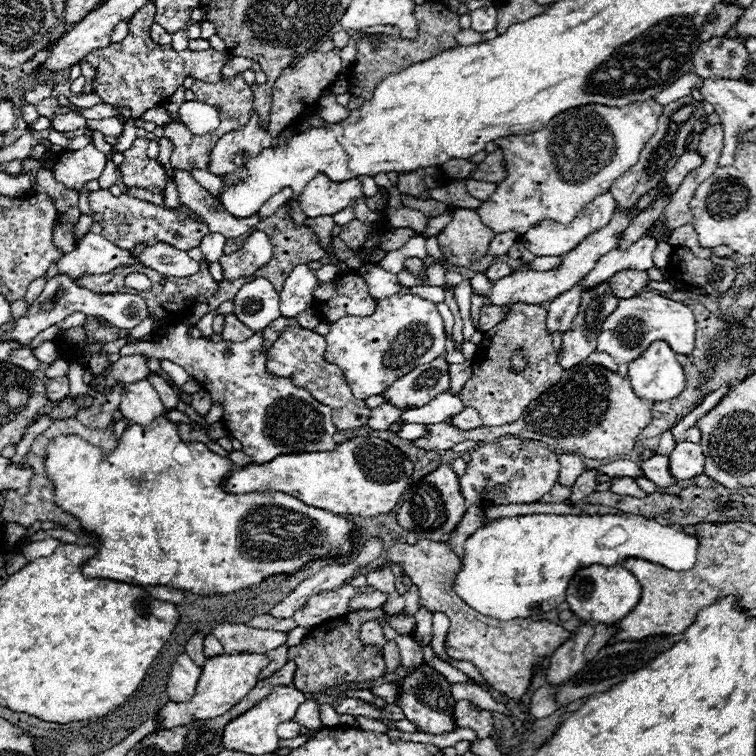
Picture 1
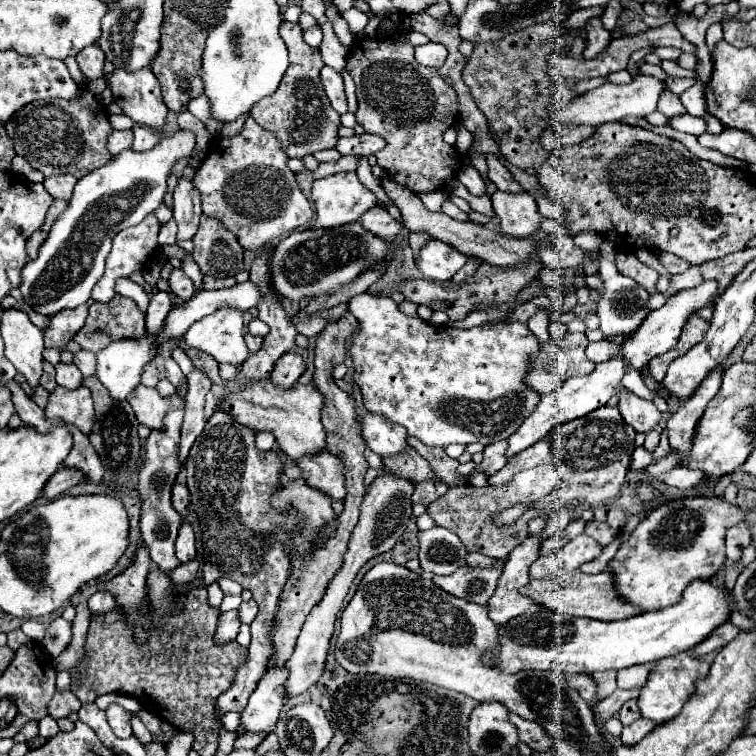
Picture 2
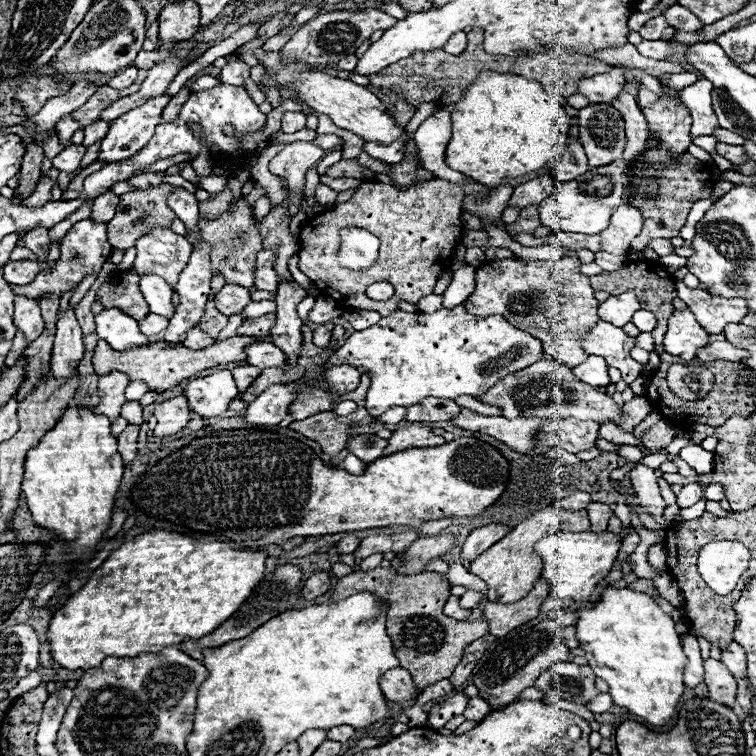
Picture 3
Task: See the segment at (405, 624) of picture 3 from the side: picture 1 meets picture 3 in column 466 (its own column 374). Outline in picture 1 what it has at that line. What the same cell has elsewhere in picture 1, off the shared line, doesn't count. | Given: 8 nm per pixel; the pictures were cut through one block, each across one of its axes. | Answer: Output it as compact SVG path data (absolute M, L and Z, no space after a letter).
M364 622L360 628L360 640L362 644L372 644L376 648L382 650L382 646L386 644L386 638L382 634L382 626L378 622Z

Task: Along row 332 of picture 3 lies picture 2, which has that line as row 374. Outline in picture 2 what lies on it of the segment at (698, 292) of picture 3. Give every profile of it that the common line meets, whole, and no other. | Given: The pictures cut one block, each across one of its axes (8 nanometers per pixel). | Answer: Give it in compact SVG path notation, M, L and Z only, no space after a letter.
M720 368L712 370L712 374L708 374L708 378L694 390L694 394L688 400L684 400L674 414L670 414L666 426L668 426L670 446L674 450L686 454L692 448L698 420L702 418L708 402L718 394L720 378L722 378Z

